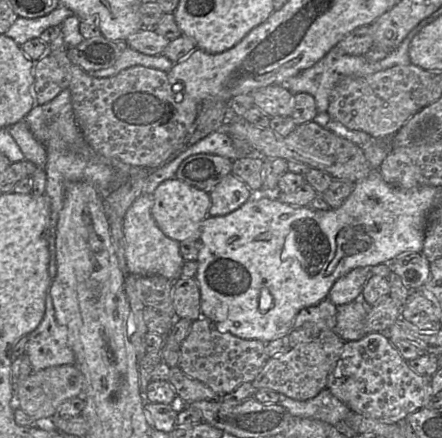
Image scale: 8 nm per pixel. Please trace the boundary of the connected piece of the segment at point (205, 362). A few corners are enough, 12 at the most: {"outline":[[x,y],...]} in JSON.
{"outline":[[201,316],[179,367],[215,393],[252,382],[266,343],[221,333]]}

